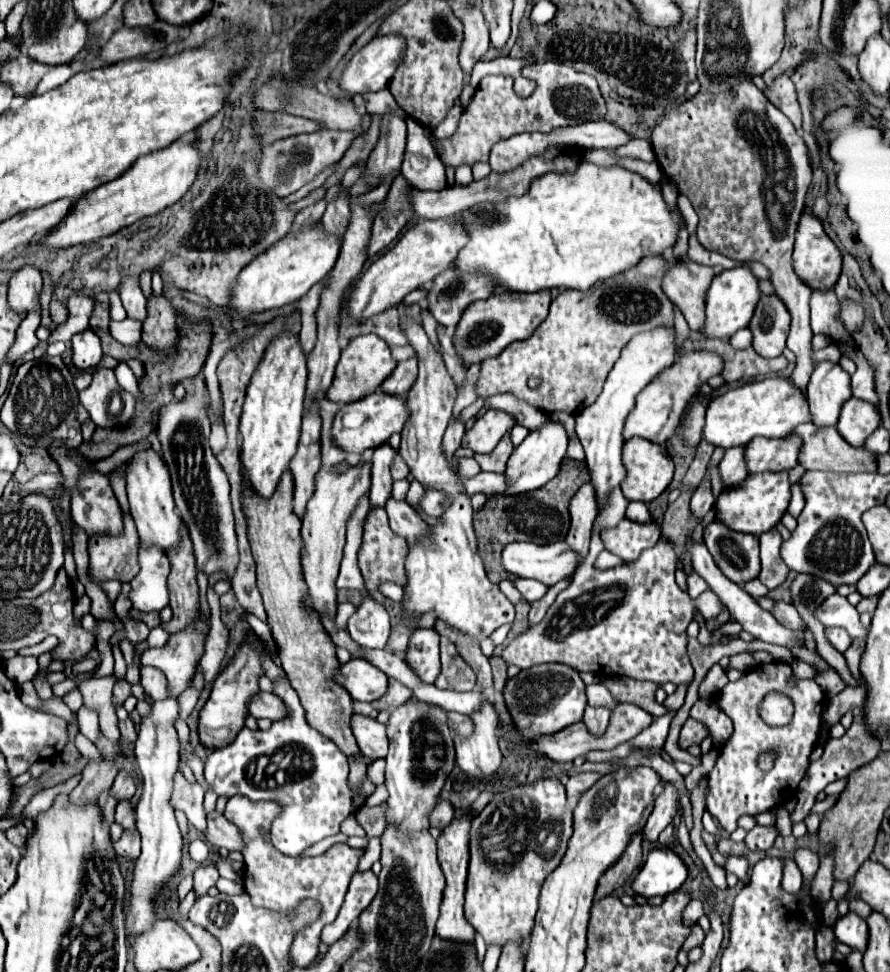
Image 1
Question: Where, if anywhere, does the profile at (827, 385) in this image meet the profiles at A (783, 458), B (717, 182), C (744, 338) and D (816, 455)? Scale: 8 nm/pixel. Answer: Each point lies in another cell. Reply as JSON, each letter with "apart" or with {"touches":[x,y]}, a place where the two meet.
{"A":"apart","B":{"touches":[810,377]},"C":"apart","D":{"touches":[821,428]}}

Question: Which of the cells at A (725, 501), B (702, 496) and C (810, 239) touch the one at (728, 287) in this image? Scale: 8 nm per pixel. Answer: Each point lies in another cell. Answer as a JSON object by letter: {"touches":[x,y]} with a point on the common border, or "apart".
{"A":"apart","B":"apart","C":"apart"}

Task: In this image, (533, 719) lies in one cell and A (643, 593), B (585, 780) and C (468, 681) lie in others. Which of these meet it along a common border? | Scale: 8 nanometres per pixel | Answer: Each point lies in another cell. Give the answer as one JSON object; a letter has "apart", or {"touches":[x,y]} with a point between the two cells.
{"A":{"touches":[553,662]},"B":"apart","C":"apart"}

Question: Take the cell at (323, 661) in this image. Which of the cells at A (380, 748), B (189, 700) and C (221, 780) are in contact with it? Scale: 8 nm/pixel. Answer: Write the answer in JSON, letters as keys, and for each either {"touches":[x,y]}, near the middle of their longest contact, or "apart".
{"A":{"touches":[353,734]},"B":"apart","C":{"touches":[310,725]}}

